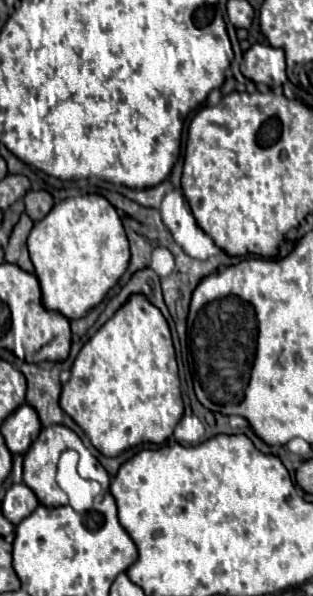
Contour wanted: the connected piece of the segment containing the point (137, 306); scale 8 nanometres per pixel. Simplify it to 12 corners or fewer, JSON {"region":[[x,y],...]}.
{"region":[[141,293],[81,347],[61,409],[107,457],[183,417],[169,325]]}

